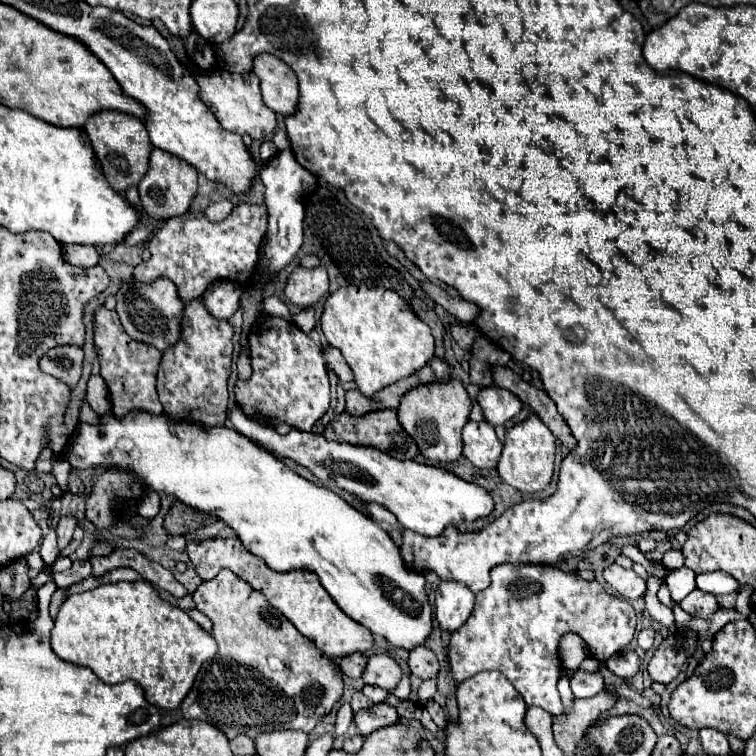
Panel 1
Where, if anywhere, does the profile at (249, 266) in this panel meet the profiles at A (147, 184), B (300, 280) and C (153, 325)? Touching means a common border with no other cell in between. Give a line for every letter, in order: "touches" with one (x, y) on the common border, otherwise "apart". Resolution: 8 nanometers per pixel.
A: touches (176, 216)
B: apart
C: touches (161, 277)

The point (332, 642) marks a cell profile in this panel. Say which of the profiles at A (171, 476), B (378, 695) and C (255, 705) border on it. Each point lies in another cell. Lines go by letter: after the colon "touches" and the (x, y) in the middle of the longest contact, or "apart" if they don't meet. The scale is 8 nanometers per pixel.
A: touches (308, 571)
B: apart
C: touches (276, 609)

